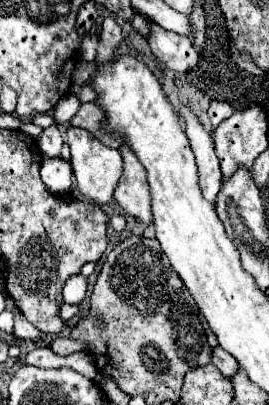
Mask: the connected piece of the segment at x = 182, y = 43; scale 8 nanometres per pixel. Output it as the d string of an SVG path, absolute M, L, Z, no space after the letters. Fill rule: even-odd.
M151 22L151 34L147 42L153 56L173 72L187 72L199 60L199 52L187 38L175 32L167 32L159 28L155 22Z

